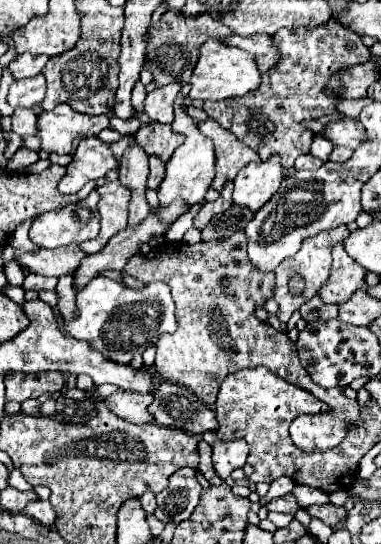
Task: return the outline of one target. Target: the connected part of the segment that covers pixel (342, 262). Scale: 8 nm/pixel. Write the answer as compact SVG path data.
M335 245L333 249L333 265L327 285L319 289L319 297L323 303L343 303L357 289L365 287L365 269L347 255L343 245Z

